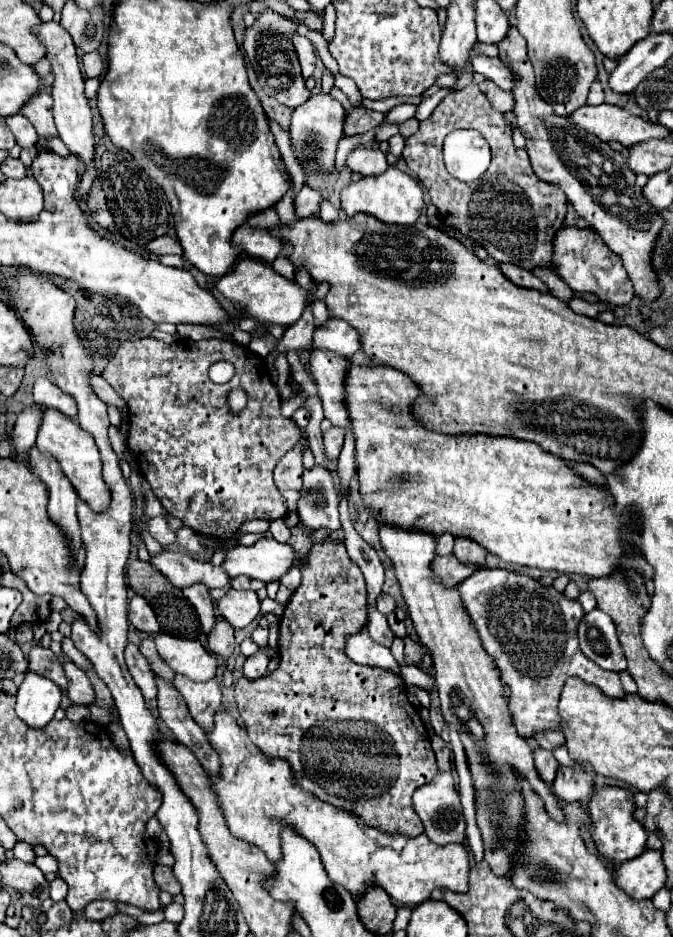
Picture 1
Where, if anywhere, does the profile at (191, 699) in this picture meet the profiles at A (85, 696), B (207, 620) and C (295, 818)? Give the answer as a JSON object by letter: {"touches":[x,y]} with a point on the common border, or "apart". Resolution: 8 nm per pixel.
{"A":"apart","B":"apart","C":{"touches":[213,720]}}

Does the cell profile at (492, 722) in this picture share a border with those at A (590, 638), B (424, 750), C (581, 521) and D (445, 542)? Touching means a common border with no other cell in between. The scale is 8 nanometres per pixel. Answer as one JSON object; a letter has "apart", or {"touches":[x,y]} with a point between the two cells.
{"A":"apart","B":"apart","C":{"touches":[408,529]},"D":{"touches":[435,547]}}

